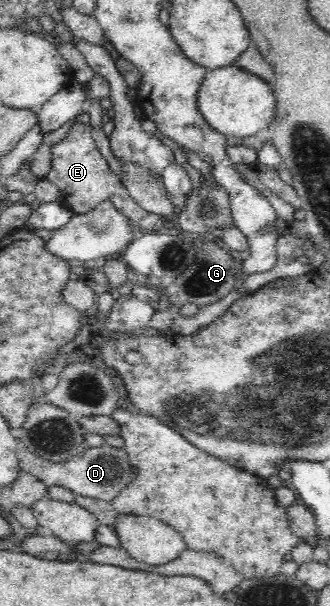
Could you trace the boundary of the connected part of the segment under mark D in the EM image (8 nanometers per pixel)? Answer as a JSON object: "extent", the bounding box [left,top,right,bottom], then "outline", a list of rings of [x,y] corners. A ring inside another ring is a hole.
{"extent":[16,443,133,502],"outline":[[[105,443],[98,447],[90,447],[86,452],[73,456],[70,460],[55,463],[19,447],[16,448],[16,457],[21,470],[33,474],[48,487],[59,484],[69,488],[76,495],[100,498],[106,502],[111,502],[122,488],[126,488],[133,476],[124,449],[117,449]]]}

